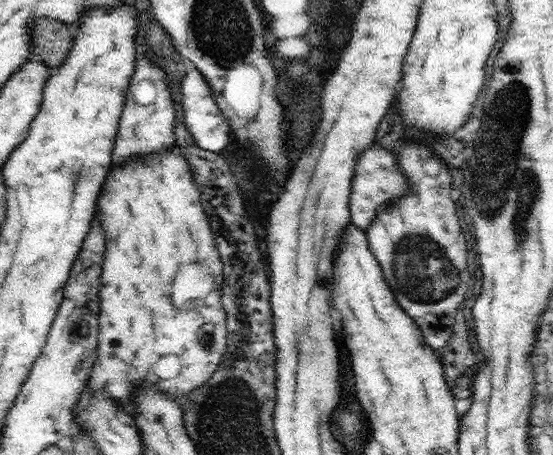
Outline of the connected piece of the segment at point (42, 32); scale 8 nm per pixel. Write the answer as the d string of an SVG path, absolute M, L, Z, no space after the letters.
M43 17L31 23L31 56L41 59L49 66L51 76L65 61L73 47L73 29L63 21Z

